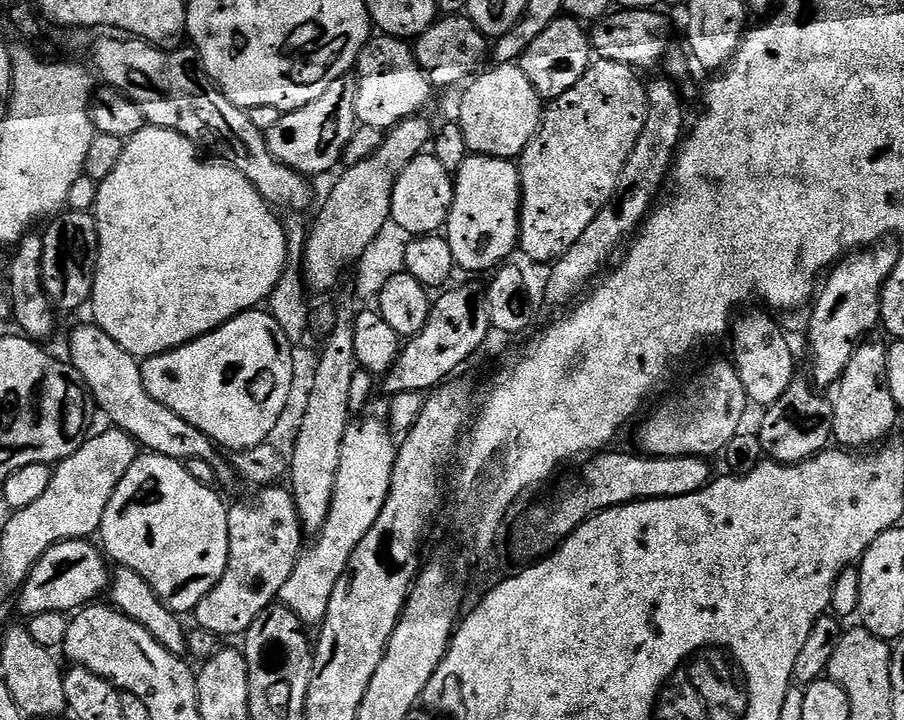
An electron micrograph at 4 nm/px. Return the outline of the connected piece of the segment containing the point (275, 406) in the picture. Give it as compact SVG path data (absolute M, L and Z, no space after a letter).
M253 310L243 312L241 316L226 321L221 328L215 328L172 352L147 357L140 365L140 373L154 402L174 410L174 414L186 418L190 426L198 426L213 444L234 453L265 443L270 430L282 417L290 393L291 354L290 343L271 313Z

